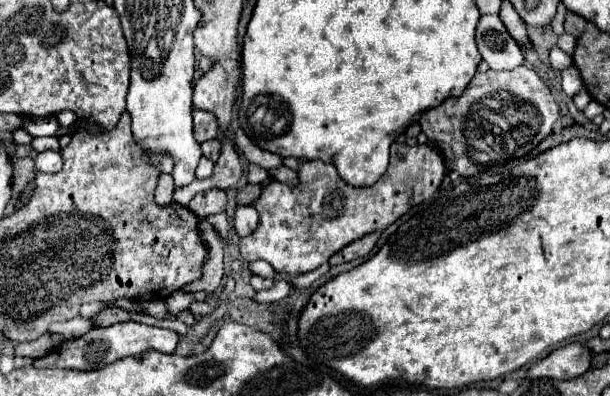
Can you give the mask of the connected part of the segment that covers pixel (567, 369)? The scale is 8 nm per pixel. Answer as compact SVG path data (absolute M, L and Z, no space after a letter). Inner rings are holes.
M570 343L566 347L554 349L544 359L534 363L528 369L528 379L538 379L538 377L572 379L572 377L580 377L582 373L588 371L590 357L592 357L592 353L584 345Z

